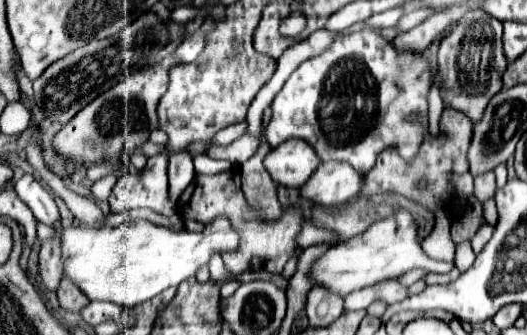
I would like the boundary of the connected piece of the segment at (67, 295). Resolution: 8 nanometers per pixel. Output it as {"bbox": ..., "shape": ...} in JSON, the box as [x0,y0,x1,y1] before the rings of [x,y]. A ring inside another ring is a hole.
{"bbox":[57,279,89,313],"shape":[[[67,279],[61,281],[59,291],[57,291],[57,299],[59,299],[59,307],[61,309],[75,311],[75,313],[79,313],[89,303],[87,297],[73,283],[69,283]]]}

